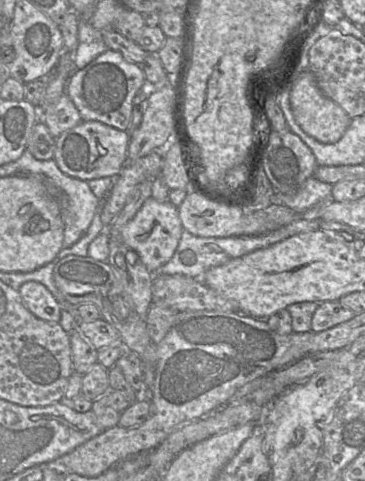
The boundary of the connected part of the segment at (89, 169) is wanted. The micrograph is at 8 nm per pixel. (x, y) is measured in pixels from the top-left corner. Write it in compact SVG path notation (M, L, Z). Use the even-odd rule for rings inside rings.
M82 121L63 132L56 140L54 160L68 176L84 181L116 177L127 162L130 135L99 121Z

